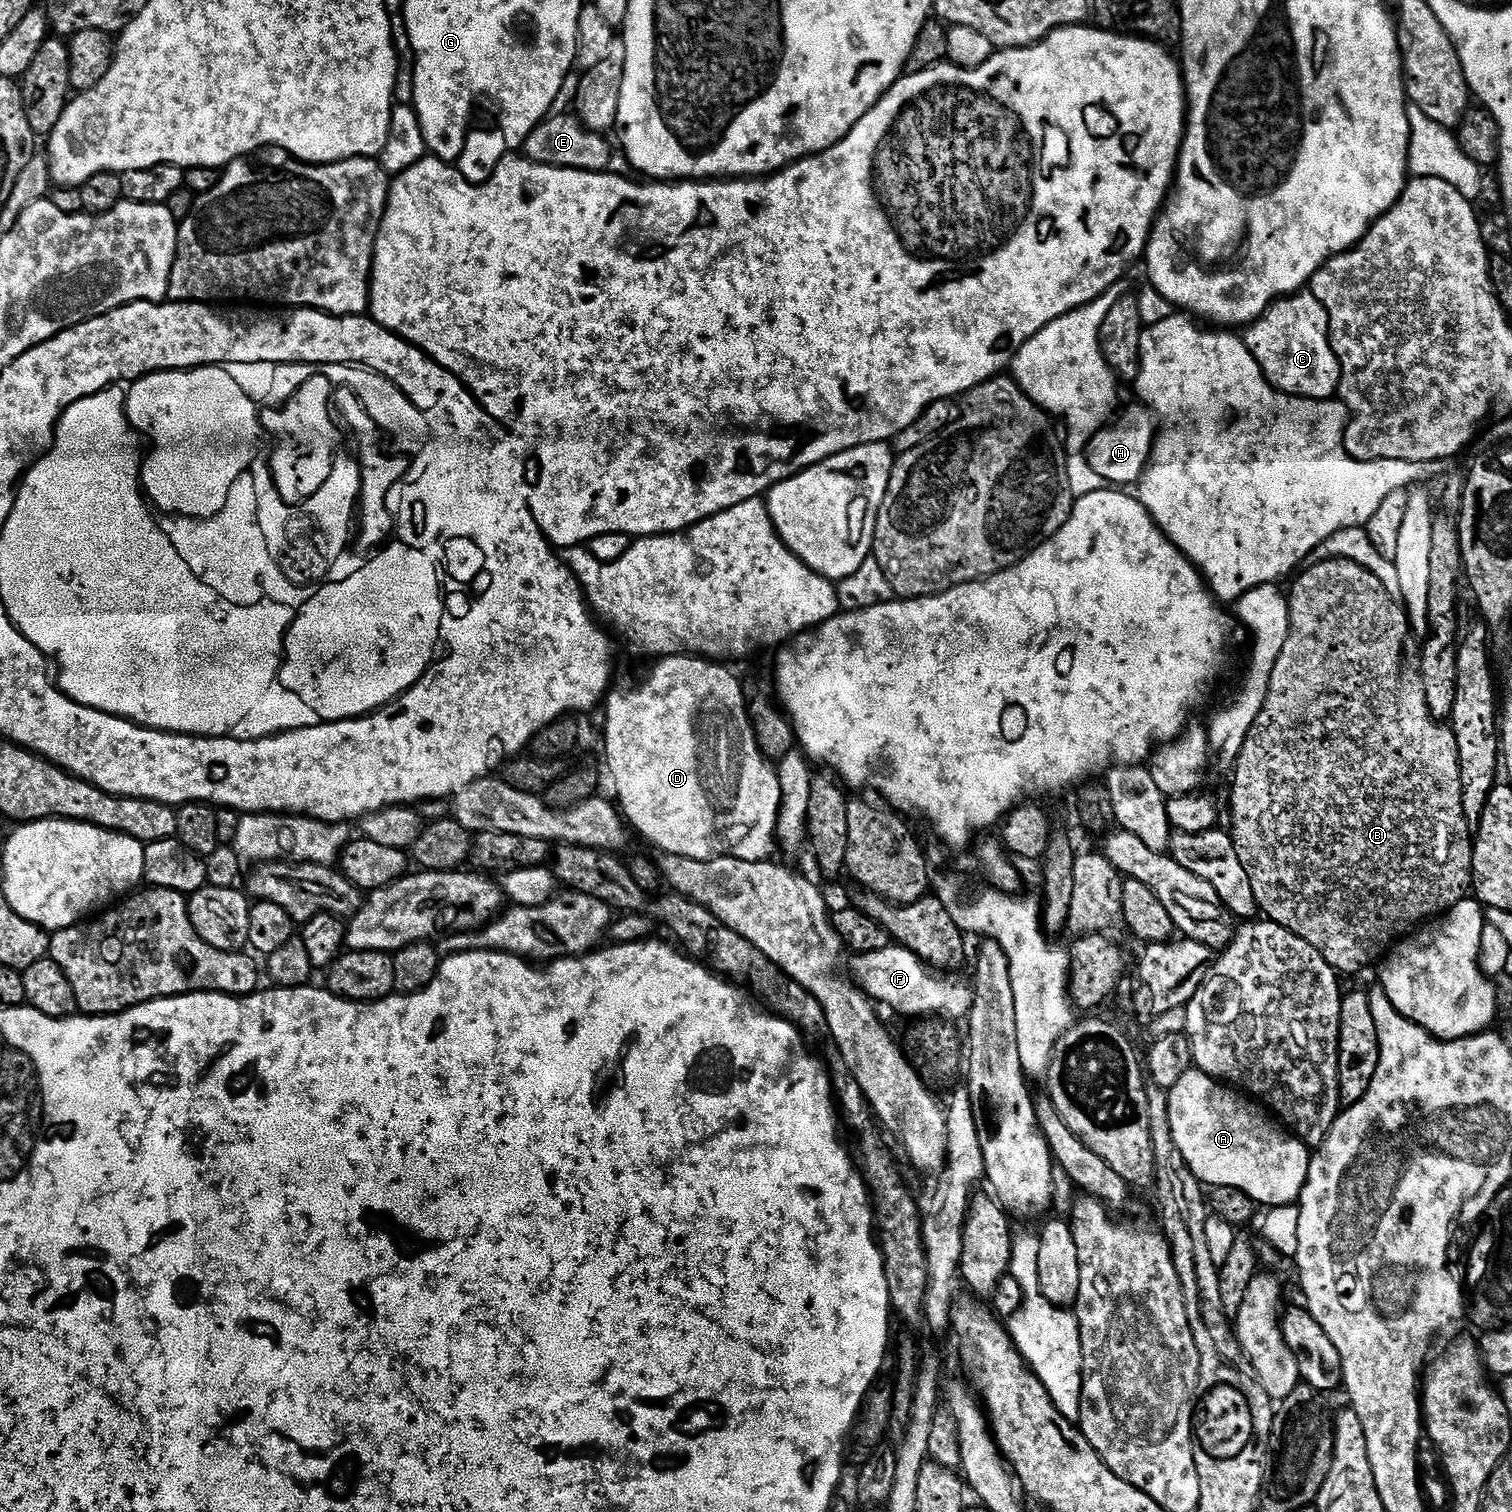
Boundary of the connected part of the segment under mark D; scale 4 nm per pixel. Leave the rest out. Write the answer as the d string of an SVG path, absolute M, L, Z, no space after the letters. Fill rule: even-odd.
M694 655L686 656L665 656L657 659L656 664L652 668L652 673L645 678L644 684L640 684L637 688L632 688L629 692L615 692L615 690L609 691L606 696L606 705L608 704L608 717L604 720L604 752L608 755L608 772L612 775L612 784L616 787L615 799L618 801L619 811L622 813L625 821L633 829L636 828L653 844L656 848L661 848L661 853L670 856L681 856L682 858L694 858L695 860L713 860L716 856L733 856L739 860L745 860L746 862L758 862L759 860L767 860L773 854L774 849L777 847L776 843L776 822L778 820L778 814L780 813L780 787L778 786L778 778L776 777L776 769L769 761L764 759L764 755L760 752L760 748L756 745L756 739L754 738L754 730L752 729L752 723L748 721L748 709L746 707L746 701L744 698L744 684L741 681L736 681L736 676L728 668L723 668L723 663L713 662L708 658L701 658Z

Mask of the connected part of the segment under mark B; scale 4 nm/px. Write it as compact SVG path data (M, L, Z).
M1322 560L1311 564L1313 565L1310 568L1305 567L1291 581L1291 584L1293 583L1292 592L1290 591L1288 596L1290 630L1286 638L1286 646L1282 646L1282 650L1278 654L1278 662L1274 666L1274 674L1270 674L1268 697L1258 714L1256 724L1250 730L1246 742L1238 750L1238 755L1234 760L1236 773L1232 776L1232 828L1230 827L1230 835L1234 842L1234 850L1238 852L1238 862L1242 866L1242 870L1246 870L1246 878L1250 878L1250 890L1254 890L1257 909L1267 919L1271 920L1273 924L1282 925L1298 938L1302 938L1306 944L1314 946L1314 950L1318 954L1322 954L1322 958L1332 967L1333 971L1337 974L1343 974L1343 972L1360 972L1367 964L1374 963L1373 965L1375 965L1391 949L1397 938L1403 937L1409 930L1439 917L1447 912L1448 909L1454 907L1459 900L1465 899L1472 882L1472 846L1474 836L1470 831L1468 819L1465 818L1462 810L1462 782L1460 781L1460 763L1458 762L1458 742L1447 723L1432 717L1426 706L1424 691L1415 683L1407 684L1404 681L1404 643L1407 642L1408 636L1410 637L1410 625L1403 603L1390 598L1390 594L1386 594L1386 586L1382 586L1382 582L1378 582L1378 578L1374 578L1374 574L1370 574L1370 570L1366 570L1354 562L1349 560Z

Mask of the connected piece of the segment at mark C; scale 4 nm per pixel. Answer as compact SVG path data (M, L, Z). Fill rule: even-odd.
M1304 290L1271 304L1247 332L1244 345L1254 354L1262 374L1280 392L1311 400L1330 400L1340 392L1340 363L1328 335L1328 315L1311 291Z

